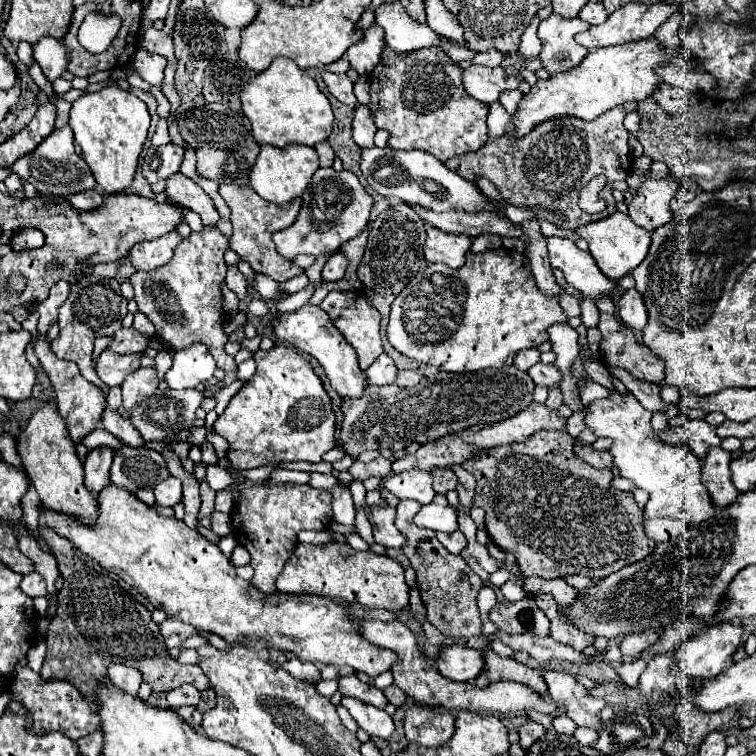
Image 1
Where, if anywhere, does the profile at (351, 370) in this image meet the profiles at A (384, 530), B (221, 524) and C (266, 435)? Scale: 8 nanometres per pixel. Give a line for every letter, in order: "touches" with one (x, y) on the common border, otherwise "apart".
A: apart
B: apart
C: touches (289, 346)

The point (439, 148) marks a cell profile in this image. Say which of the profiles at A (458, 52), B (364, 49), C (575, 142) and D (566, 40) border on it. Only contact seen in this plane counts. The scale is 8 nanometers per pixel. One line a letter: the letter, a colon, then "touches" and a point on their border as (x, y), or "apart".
A: touches (445, 54)
B: touches (379, 62)
C: touches (469, 152)
D: apart

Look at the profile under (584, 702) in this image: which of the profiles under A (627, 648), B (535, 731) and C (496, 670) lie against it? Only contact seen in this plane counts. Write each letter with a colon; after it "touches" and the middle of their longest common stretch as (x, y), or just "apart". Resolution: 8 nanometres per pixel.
A: apart
B: apart
C: touches (545, 683)

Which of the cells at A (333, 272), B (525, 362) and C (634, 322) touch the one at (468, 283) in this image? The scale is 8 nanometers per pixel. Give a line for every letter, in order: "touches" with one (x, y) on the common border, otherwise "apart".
A: apart
B: touches (522, 350)
C: apart

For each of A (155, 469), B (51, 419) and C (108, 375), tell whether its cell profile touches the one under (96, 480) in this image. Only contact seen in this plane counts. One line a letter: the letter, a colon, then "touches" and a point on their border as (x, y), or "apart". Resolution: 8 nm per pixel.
A: touches (111, 466)
B: touches (84, 480)
C: apart

